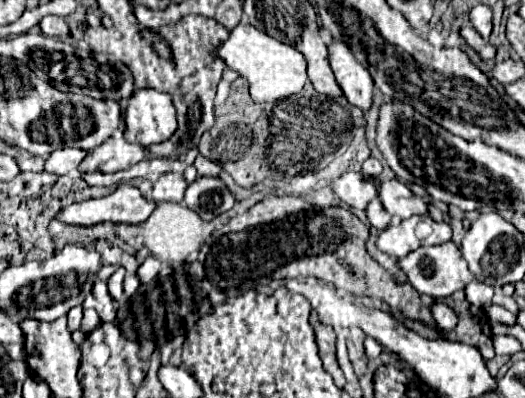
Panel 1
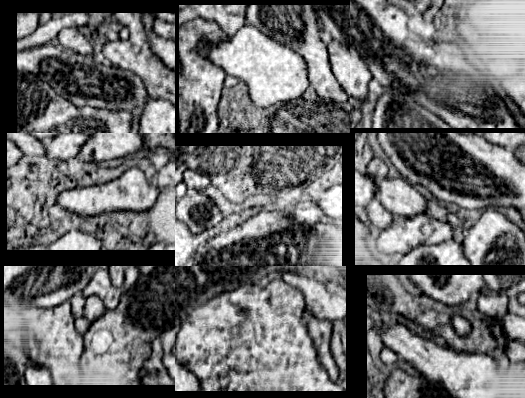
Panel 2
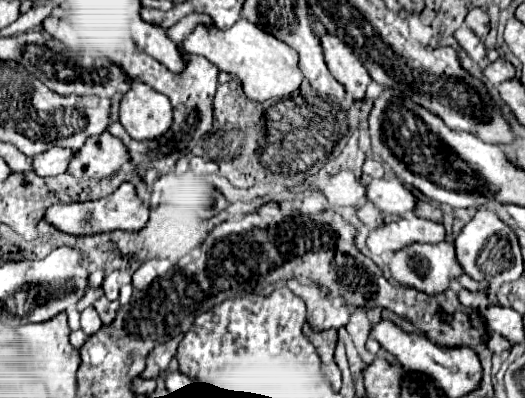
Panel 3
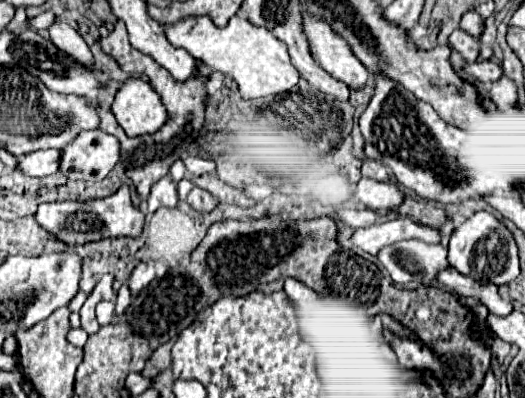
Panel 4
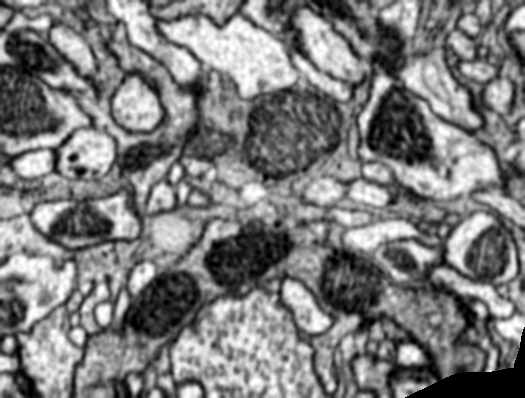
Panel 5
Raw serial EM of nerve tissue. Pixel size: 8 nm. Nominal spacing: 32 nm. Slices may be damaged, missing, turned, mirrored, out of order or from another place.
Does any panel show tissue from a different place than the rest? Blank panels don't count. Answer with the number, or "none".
none

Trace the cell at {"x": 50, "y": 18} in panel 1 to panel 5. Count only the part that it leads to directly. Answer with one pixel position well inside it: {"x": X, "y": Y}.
{"x": 68, "y": 42}

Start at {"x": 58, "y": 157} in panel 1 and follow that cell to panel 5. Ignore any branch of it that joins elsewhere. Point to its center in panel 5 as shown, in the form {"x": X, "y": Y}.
{"x": 32, "y": 165}

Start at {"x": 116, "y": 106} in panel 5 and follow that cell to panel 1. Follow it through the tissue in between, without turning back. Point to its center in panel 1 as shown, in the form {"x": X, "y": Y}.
{"x": 151, "y": 116}

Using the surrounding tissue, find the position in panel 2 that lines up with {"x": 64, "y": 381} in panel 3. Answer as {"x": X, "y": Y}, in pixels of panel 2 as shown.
{"x": 67, "y": 368}

